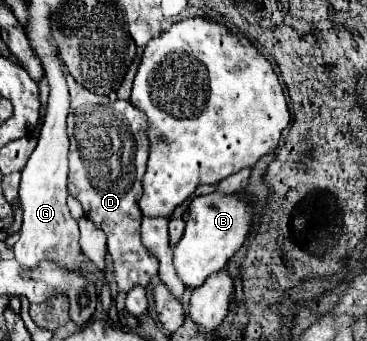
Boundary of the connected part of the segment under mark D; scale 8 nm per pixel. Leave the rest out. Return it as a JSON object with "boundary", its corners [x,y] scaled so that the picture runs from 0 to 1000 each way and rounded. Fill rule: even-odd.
{"boundary":[[[180,217],[180,235],[191,258],[185,569],[218,587],[234,639],[294,698],[289,727],[305,751],[311,815],[322,833],[316,903],[332,915],[349,850],[360,850],[371,833],[414,833],[431,804],[431,762],[381,710],[387,622],[376,610],[376,587],[387,569],[381,534],[398,504],[409,446],[409,411],[398,399],[398,334],[365,317],[349,293],[305,299],[294,282],[251,276],[245,264],[213,252],[191,217]]]}

